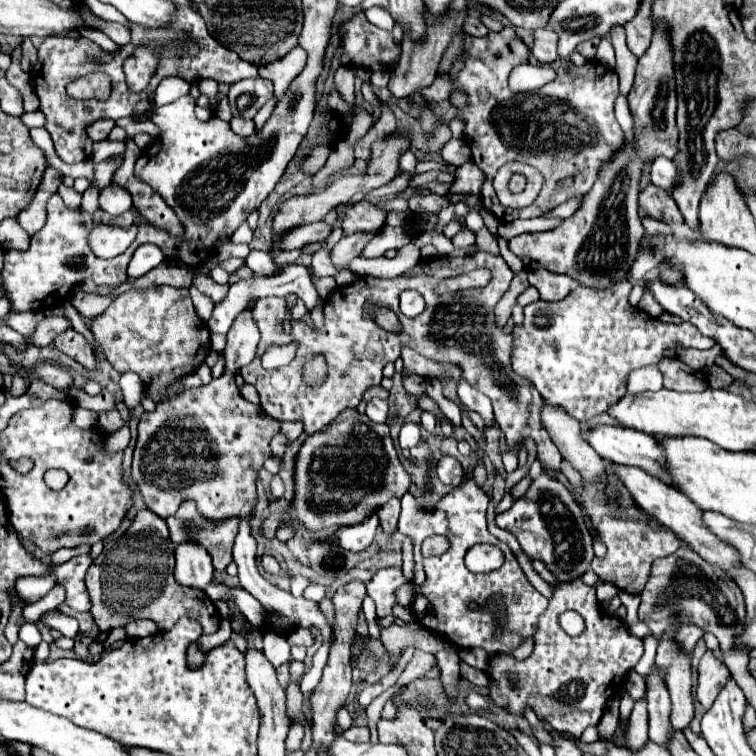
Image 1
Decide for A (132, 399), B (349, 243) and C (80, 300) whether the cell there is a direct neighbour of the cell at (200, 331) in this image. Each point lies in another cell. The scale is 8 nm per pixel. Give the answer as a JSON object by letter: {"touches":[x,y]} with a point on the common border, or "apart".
{"A":{"touches":[139,377]},"B":"apart","C":{"touches":[105,310]}}

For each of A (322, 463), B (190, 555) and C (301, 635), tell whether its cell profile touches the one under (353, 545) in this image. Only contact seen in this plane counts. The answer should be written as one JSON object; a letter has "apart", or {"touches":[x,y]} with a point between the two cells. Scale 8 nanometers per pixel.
{"A":{"touches":[357,522]},"B":"apart","C":"apart"}

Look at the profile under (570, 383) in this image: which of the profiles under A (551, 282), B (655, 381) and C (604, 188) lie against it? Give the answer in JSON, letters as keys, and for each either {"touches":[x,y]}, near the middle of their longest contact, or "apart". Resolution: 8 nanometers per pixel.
{"A":{"touches":[561,298]},"B":{"touches":[633,370]},"C":{"touches":[601,288]}}

